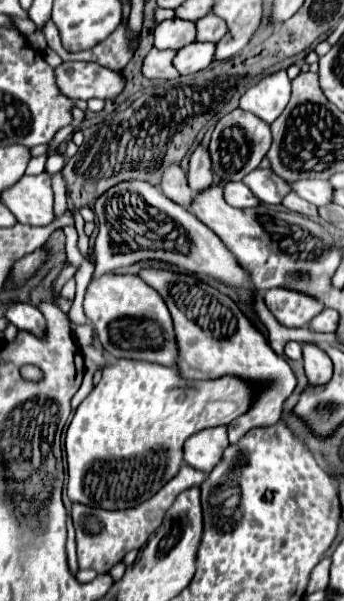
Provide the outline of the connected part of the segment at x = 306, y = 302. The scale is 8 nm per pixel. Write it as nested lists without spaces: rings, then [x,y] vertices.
[[[284,287],[268,289],[264,301],[272,315],[286,327],[304,327],[324,309],[324,303],[316,297]]]

